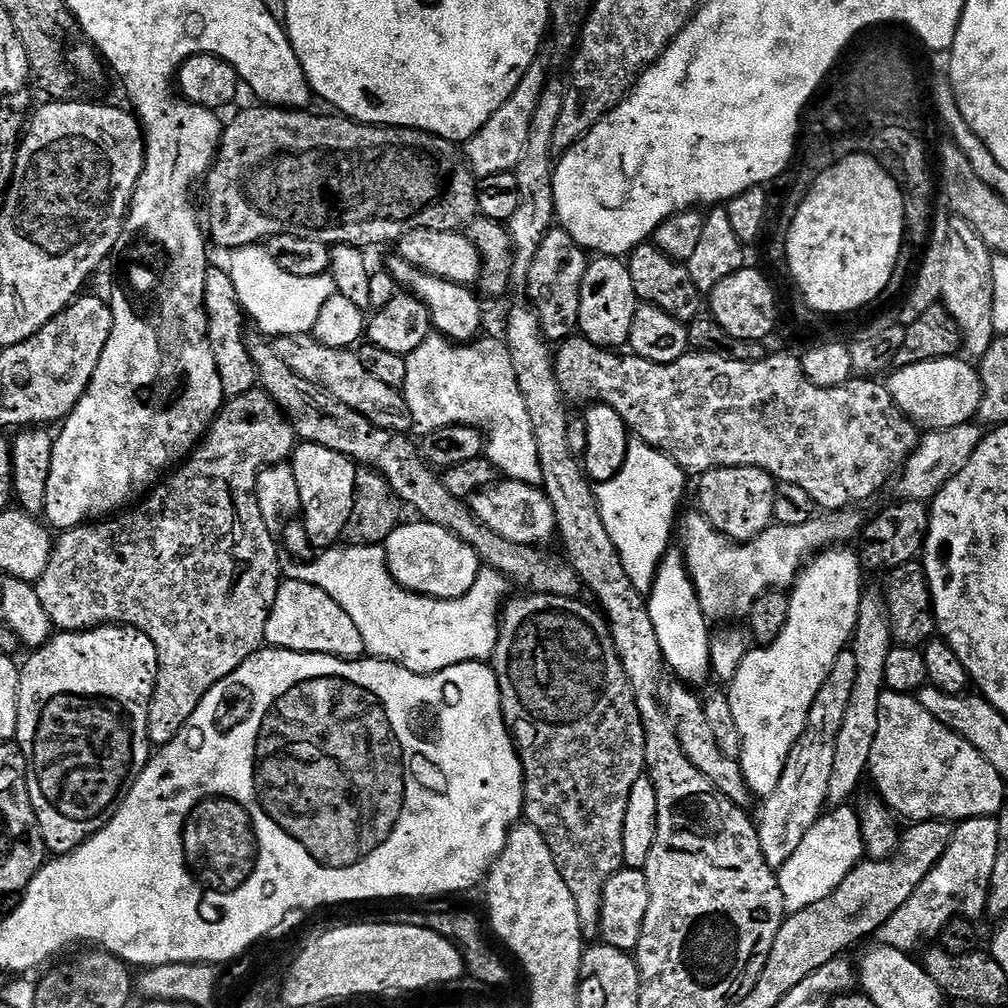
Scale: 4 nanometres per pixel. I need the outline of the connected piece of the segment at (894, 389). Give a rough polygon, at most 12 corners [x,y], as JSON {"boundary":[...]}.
{"boundary":[[967,359],[896,368],[886,383],[917,429],[977,419],[984,382]]}

